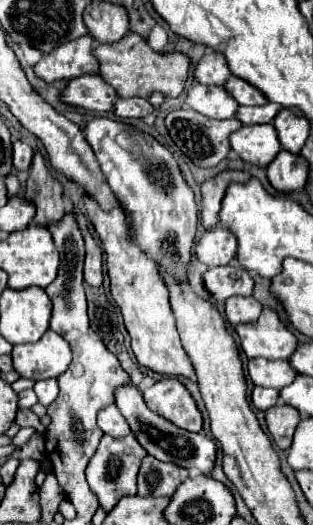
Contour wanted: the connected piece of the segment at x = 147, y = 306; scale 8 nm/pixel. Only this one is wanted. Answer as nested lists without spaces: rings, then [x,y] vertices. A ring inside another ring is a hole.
[[[89,193],[83,195],[83,205],[101,239],[101,247],[107,257],[107,275],[111,279],[111,297],[123,313],[125,327],[131,335],[131,349],[139,365],[163,375],[171,377],[185,375],[191,381],[197,381],[195,369],[179,341],[175,317],[169,305],[169,289],[161,281],[157,267],[149,263],[149,259],[143,257],[143,253],[127,239],[127,225],[123,211],[121,209],[103,211]]]

